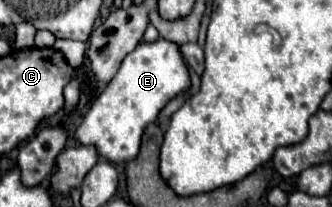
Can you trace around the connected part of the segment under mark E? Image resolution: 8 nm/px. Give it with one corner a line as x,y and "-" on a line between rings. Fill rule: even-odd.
162,37
154,43
142,41
130,55
126,55
118,73
94,99
76,129
76,139
82,145
94,145
98,153
112,163
132,161
138,155
144,129
158,119
168,101
188,89
190,75
182,53
178,51
178,45

